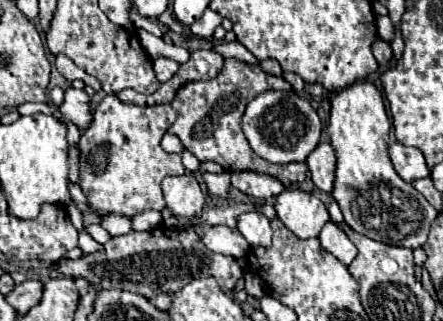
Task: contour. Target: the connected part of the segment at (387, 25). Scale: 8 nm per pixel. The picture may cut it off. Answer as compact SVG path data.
M378 16L376 18L376 28L378 28L378 36L384 40L384 42L392 42L394 40L394 24L388 16Z

